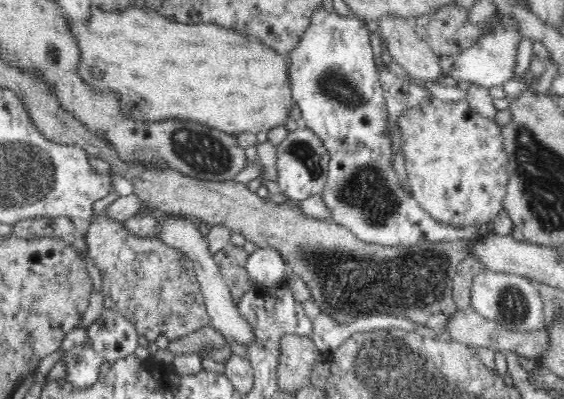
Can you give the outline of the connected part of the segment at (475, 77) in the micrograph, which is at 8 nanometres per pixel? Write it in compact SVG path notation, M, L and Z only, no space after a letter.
M504 17L496 20L486 35L471 44L462 53L454 57L453 69L445 73L441 82L446 83L447 78L463 86L475 83L488 89L500 86L513 78L513 68L516 65L516 54L523 34L520 32L517 21L513 17Z

